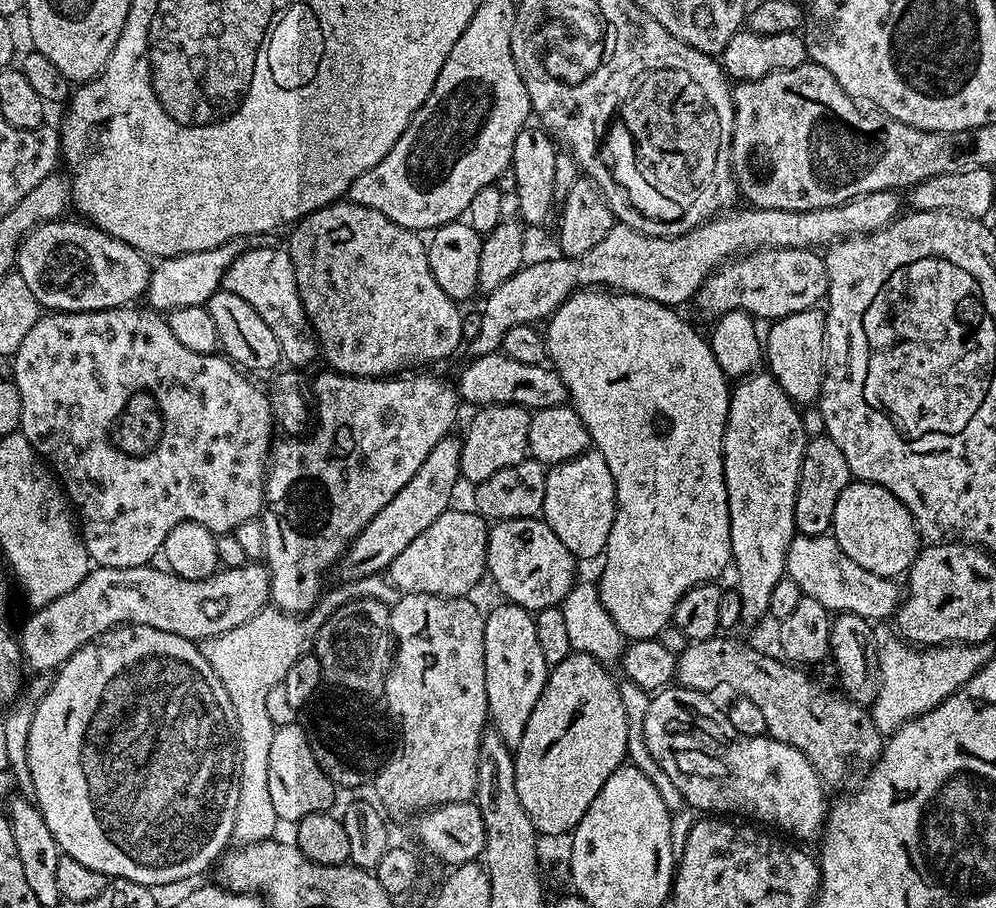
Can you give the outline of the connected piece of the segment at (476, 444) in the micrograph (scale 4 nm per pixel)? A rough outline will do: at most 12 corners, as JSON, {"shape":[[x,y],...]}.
{"shape":[[481,407],[467,421],[460,475],[474,486],[529,455],[529,409]]}

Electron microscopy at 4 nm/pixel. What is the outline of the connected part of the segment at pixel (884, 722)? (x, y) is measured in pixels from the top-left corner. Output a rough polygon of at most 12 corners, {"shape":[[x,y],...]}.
{"shape":[[886,637],[870,715],[881,730],[931,712],[978,667],[959,643]]}

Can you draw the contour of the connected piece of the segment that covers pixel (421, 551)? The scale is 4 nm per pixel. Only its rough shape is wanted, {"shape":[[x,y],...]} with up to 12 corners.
{"shape":[[443,512],[386,569],[401,593],[467,597],[490,524]]}

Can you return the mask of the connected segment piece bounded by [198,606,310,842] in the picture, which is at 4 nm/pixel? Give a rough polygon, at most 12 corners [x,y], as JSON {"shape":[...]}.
{"shape":[[265,606],[199,641],[232,703],[237,837],[266,840],[266,693],[305,655],[310,628]]}

